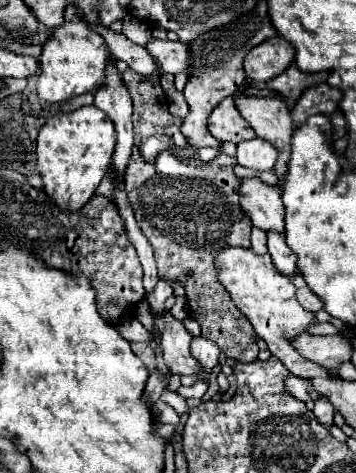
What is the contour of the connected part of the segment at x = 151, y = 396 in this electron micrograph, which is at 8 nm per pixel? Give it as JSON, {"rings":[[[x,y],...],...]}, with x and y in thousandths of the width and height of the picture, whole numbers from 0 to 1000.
{"rings":[[[441,778],[419,793],[416,805],[410,808],[410,822],[404,825],[404,844],[427,856],[455,835],[455,827],[469,814],[461,795],[444,784]]]}

